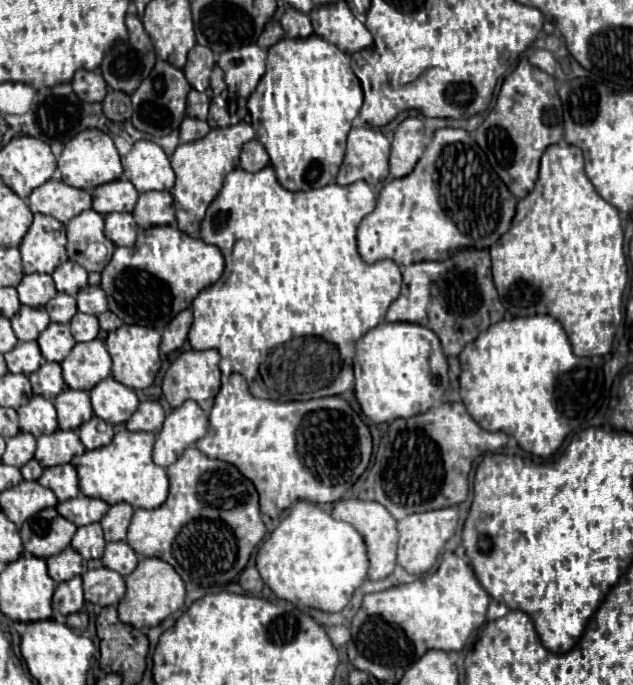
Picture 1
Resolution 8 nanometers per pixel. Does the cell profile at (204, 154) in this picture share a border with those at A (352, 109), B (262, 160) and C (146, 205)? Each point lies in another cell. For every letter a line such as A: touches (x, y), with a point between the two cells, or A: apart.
A: touches (252, 128)
B: touches (241, 149)
C: touches (174, 207)

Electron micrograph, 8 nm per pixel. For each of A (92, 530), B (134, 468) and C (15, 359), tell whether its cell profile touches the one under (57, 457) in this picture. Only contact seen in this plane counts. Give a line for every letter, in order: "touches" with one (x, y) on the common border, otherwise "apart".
A: apart
B: touches (77, 454)
C: apart

